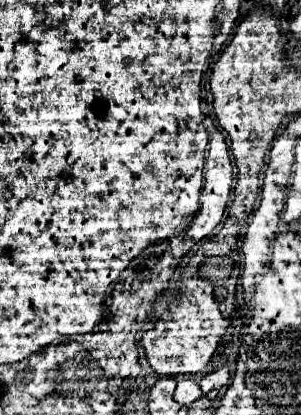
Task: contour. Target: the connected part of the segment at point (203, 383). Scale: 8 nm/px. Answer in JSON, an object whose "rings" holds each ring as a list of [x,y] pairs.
{"rings":[[[219,367],[213,373],[205,373],[199,377],[199,387],[203,393],[209,393],[211,389],[219,389],[223,385],[227,385],[229,381],[229,369],[227,367]]]}

